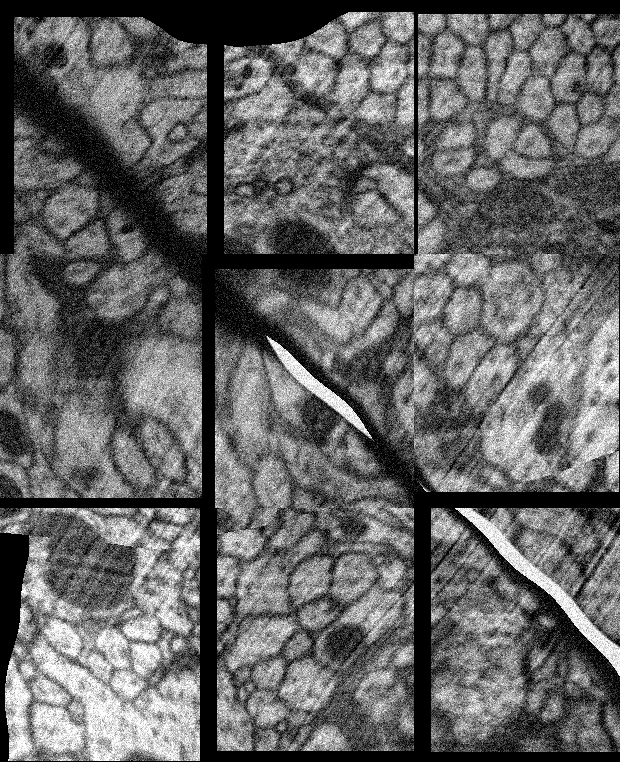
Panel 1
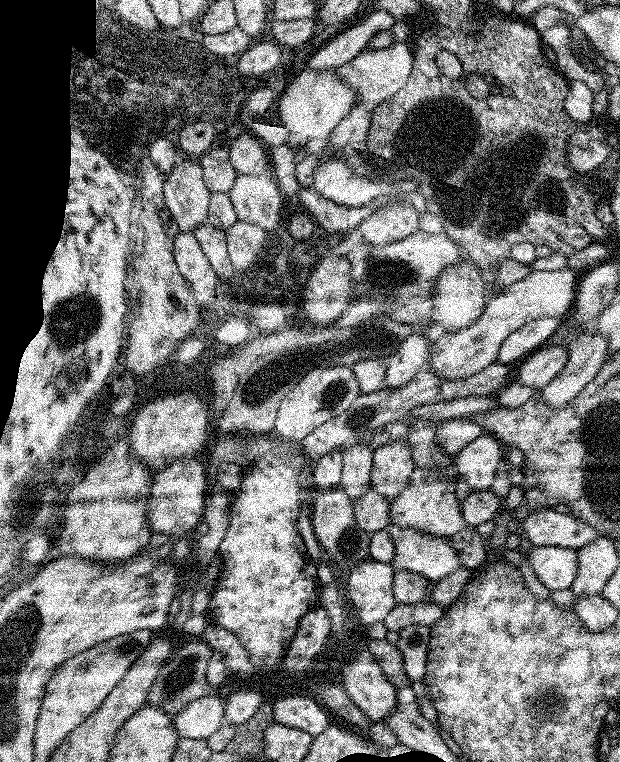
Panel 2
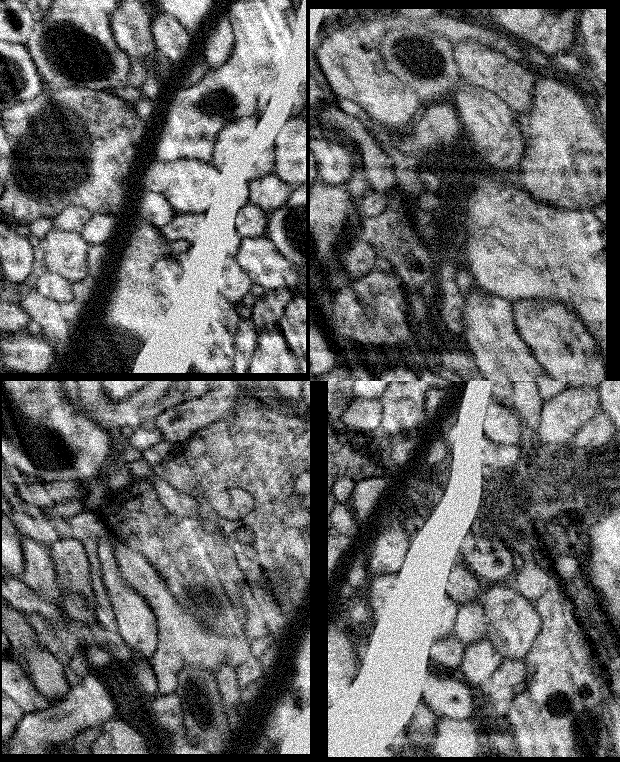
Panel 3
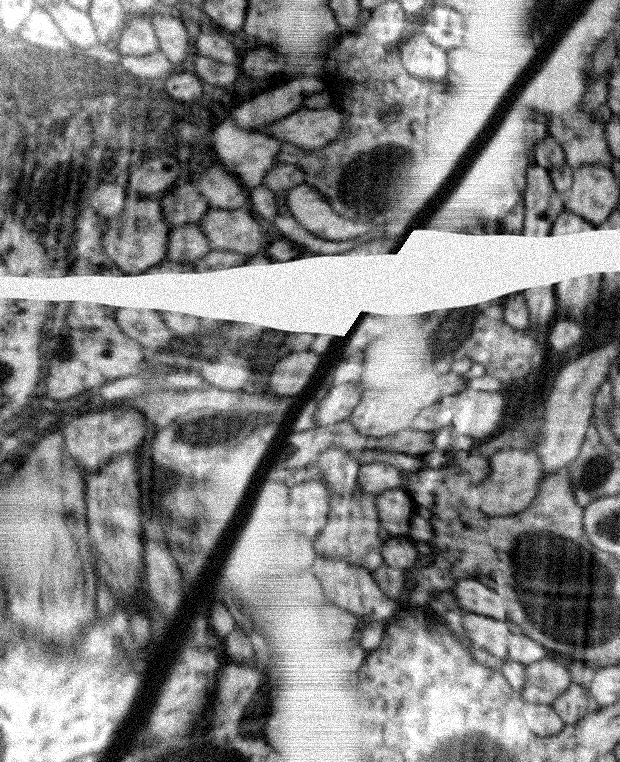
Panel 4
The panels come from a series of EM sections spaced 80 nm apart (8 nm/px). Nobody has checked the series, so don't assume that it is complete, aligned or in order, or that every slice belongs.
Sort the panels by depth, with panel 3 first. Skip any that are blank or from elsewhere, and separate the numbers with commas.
3, 1, 4, 2

